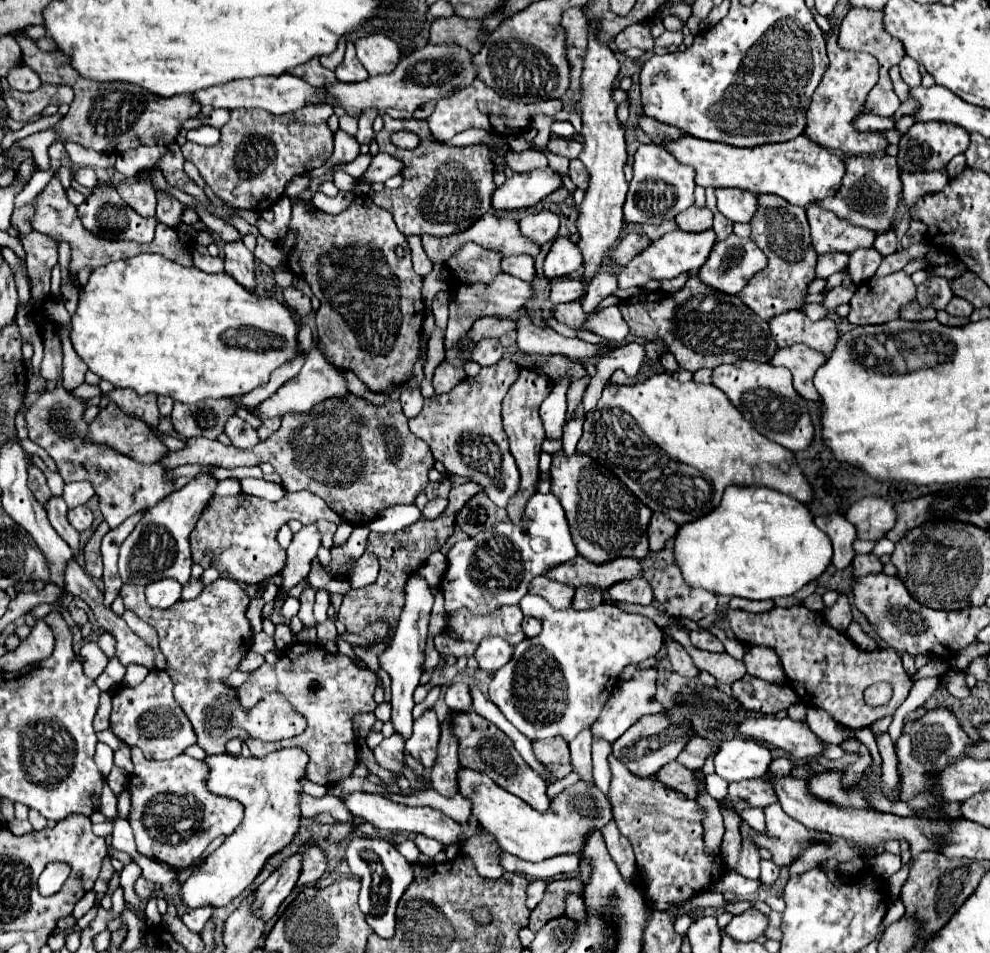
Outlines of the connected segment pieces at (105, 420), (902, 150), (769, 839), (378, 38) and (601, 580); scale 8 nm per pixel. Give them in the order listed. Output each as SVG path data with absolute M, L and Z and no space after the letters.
M109 403L89 425L89 437L91 443L105 443L113 449L117 449L119 453L139 461L139 463L145 463L145 465L151 465L151 463L159 463L159 459L163 459L163 455L169 453L169 449L165 447L165 443L141 421L141 419L135 419L135 417L129 417L125 415L115 403Z
M915 123L899 143L897 165L901 171L939 171L957 153L965 153L969 147L969 133L955 123Z
M779 803L765 807L765 817L767 817L767 835L753 831L747 823L741 823L741 833L745 837L751 837L759 847L769 849L773 855L773 863L779 867L791 865L809 845L817 843L815 839L811 839L813 835L823 837L823 841L829 839L829 835L823 831L811 831L799 825L779 807Z
M369 35L355 43L357 57L369 75L391 73L401 59L399 47L385 35Z
M577 555L573 563L559 565L555 571L549 571L547 577L573 587L599 587L599 591L605 591L615 583L643 577L643 567L635 557L619 557L605 565L595 565Z

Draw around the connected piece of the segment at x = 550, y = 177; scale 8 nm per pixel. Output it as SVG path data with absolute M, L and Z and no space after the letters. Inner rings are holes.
M553 167L511 175L505 185L493 193L493 209L533 207L539 203L539 199L557 191L563 185L561 179L563 175Z

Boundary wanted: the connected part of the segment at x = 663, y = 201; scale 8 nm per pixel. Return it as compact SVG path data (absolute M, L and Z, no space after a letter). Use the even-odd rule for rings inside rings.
M655 143L641 145L635 153L633 163L633 179L629 183L629 193L625 201L625 221L627 223L651 223L659 225L661 221L675 219L681 211L693 205L695 191L695 169L679 163L667 149Z

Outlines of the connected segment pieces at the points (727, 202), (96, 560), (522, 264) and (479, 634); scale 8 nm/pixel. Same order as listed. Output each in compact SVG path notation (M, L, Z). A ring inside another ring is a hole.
M715 189L717 195L717 209L735 223L751 223L759 195L751 195L751 191L739 189Z
M103 521L103 523L95 529L95 533L91 535L89 543L87 543L85 549L83 549L85 569L87 569L87 573L89 573L91 577L101 577L101 575L103 575L103 563L101 563L99 545L101 545L101 539L103 539L103 535L105 535L107 531L109 531L109 527L107 527L107 523Z
M531 255L505 257L501 265L503 265L505 273L511 273L513 277L519 277L523 281L533 281L533 277L535 277L535 261Z
M519 605L501 607L499 611L493 611L487 617L473 617L469 613L459 611L449 617L449 629L455 631L463 641L479 641L485 637L499 635L511 645L517 645L525 639L521 621L523 621L523 613Z

